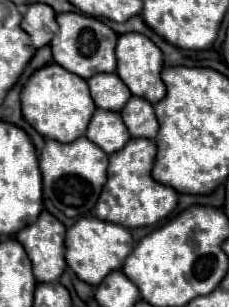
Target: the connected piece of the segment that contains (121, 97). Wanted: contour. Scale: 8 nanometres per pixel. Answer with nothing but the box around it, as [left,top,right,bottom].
[87,72,131,112]

